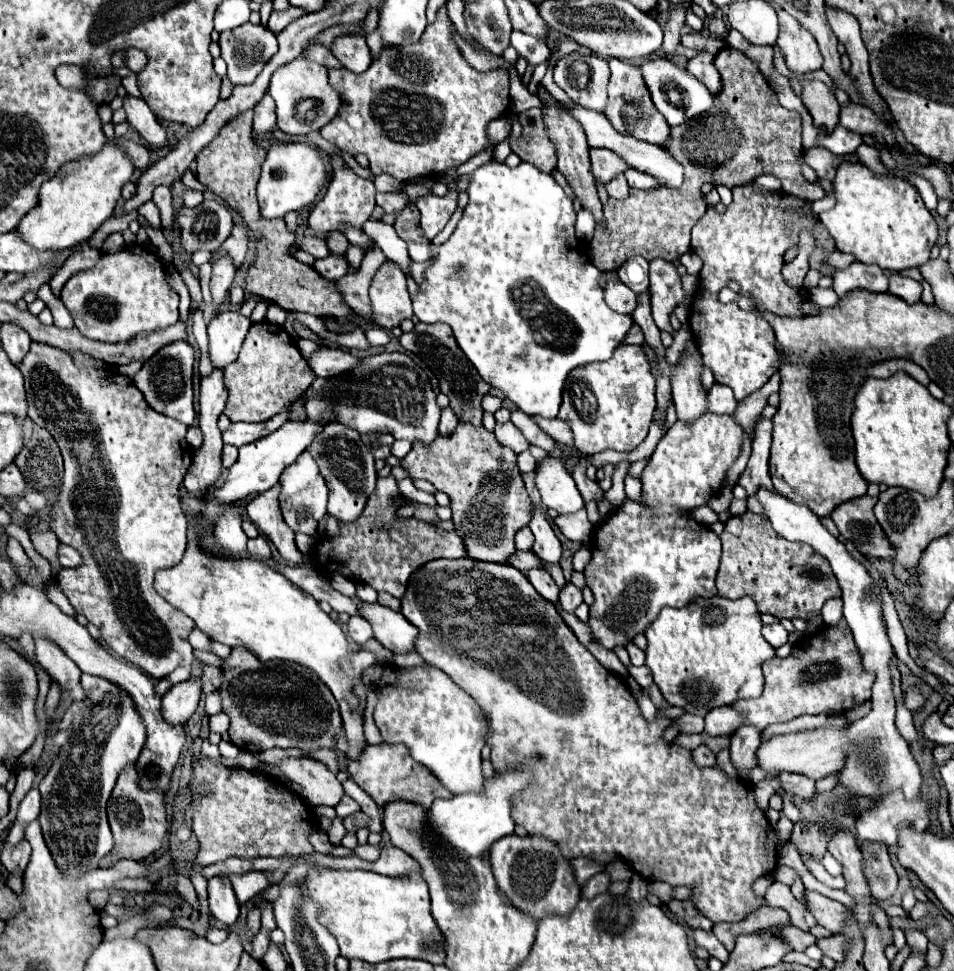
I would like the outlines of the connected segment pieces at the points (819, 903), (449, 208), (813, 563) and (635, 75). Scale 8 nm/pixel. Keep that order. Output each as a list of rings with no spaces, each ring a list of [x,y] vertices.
[[[806,890],[804,898],[808,904],[808,910],[814,914],[814,918],[818,920],[820,926],[830,930],[832,934],[840,934],[844,930],[844,920],[846,920],[844,904],[830,900],[814,890]]]
[[[450,184],[448,186],[448,194],[444,198],[440,196],[426,196],[426,198],[420,198],[416,202],[420,214],[422,214],[422,220],[420,220],[420,228],[424,230],[424,236],[428,240],[434,240],[436,234],[442,232],[442,228],[446,226],[446,222],[450,220],[452,212],[456,210],[456,200],[458,200],[458,190],[456,190],[456,184]]]
[[[746,512],[742,516],[730,516],[720,540],[722,562],[716,576],[716,588],[722,598],[740,598],[746,594],[754,598],[760,614],[808,620],[810,614],[820,614],[826,600],[842,596],[828,560],[808,544],[788,542],[782,536],[776,536],[768,518],[760,514]]]
[[[608,58],[608,64],[610,64],[612,76],[610,76],[610,84],[608,84],[610,108],[606,108],[606,116],[612,122],[612,126],[622,134],[634,136],[634,138],[650,142],[650,144],[664,146],[668,142],[670,126],[666,124],[664,116],[654,106],[648,86],[644,84],[644,80],[640,76],[640,66],[636,62],[616,60],[616,58]]]

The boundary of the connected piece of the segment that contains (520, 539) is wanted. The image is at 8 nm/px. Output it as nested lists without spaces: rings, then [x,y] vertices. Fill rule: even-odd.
[[[522,528],[518,534],[516,534],[516,548],[518,550],[530,550],[534,544],[534,536],[530,532],[530,528]]]

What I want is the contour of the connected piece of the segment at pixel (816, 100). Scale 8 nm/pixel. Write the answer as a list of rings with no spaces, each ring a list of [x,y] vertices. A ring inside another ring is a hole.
[[[800,74],[796,78],[802,84],[802,102],[810,110],[814,124],[826,126],[826,130],[830,134],[832,128],[838,124],[838,112],[840,112],[840,106],[836,102],[834,94],[828,90],[828,86],[824,82],[808,80],[806,74]]]

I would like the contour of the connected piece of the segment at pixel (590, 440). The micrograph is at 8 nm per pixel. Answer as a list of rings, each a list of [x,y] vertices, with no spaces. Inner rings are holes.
[[[620,344],[620,348],[616,348],[610,360],[584,364],[568,376],[558,418],[568,422],[568,426],[572,428],[574,446],[580,454],[592,456],[608,448],[624,452],[624,450],[634,450],[646,438],[650,422],[652,422],[652,414],[654,414],[654,404],[656,404],[654,376],[650,374],[650,362],[644,348],[632,346],[632,344]]]

